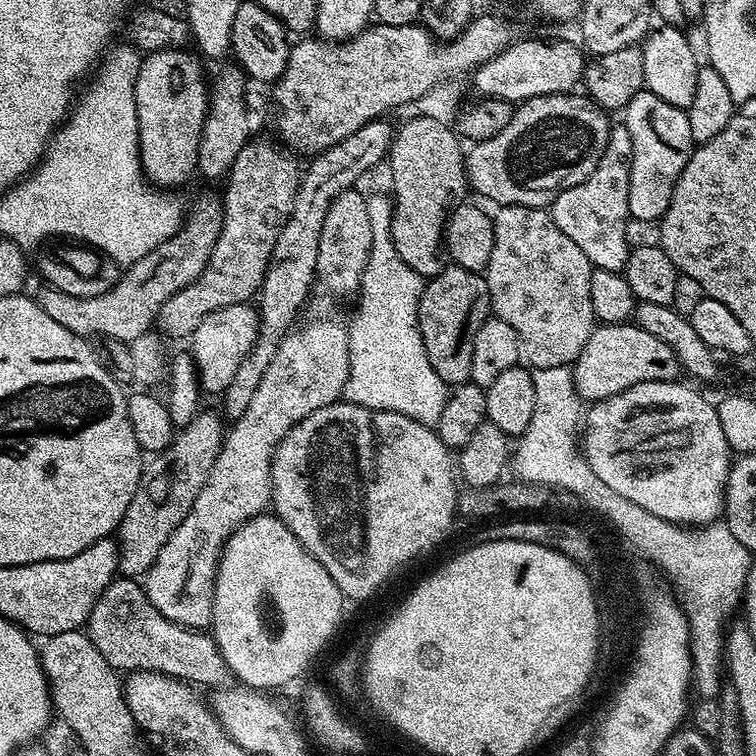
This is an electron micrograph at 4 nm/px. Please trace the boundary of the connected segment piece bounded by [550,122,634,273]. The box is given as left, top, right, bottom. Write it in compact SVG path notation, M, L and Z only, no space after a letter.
M623 122L609 131L608 149L602 154L594 174L578 186L570 186L550 206L558 230L570 238L586 254L593 268L623 273L630 243L628 244L628 203L630 202L630 166L634 158L634 142L630 142L630 130Z

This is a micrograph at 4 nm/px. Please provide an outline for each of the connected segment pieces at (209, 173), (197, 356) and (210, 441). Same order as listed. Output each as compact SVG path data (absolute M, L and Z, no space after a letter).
M239 67L224 68L216 76L208 98L208 113L204 119L202 138L198 146L198 162L196 172L208 180L223 181L232 171L238 154L249 142L248 104L244 101L244 84L246 77Z
M251 303L238 306L225 306L214 310L198 323L190 337L190 354L196 363L200 375L200 387L205 393L222 394L226 386L234 379L234 374L253 346L256 345L256 335L260 330L260 317L257 309Z
M201 410L185 428L175 433L171 444L162 452L157 452L152 460L143 465L140 485L126 506L126 514L118 529L118 547L120 549L119 571L125 577L140 578L152 569L162 546L170 542L170 534L182 526L182 518L190 514L194 498L206 486L210 470L224 445L226 420L219 411Z

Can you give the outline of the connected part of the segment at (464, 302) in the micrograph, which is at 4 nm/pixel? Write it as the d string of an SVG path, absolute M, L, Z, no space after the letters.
M445 266L439 274L431 277L425 284L428 285L425 286L424 293L418 296L417 316L422 343L426 348L426 358L430 366L434 366L434 374L438 374L438 378L442 378L444 384L455 386L469 383L472 379L470 358L474 354L474 334L478 334L482 322L489 319L492 311L488 284L481 273L455 266Z

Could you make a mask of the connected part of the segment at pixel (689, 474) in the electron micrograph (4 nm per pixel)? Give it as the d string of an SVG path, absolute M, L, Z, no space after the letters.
M679 379L659 380L658 382L642 382L638 386L630 386L630 390L622 390L622 394L614 394L605 400L595 401L592 408L587 409L586 419L582 424L582 455L587 460L588 465L614 490L614 494L622 494L622 498L630 498L630 502L642 506L642 510L650 510L650 514L658 514L658 518L666 518L675 524L685 526L703 526L713 523L723 513L724 510L724 491L728 485L728 471L732 468L734 453L726 442L726 434L722 434L722 425L718 423L715 403L707 400L700 392L695 392L691 388L693 385L680 384Z

